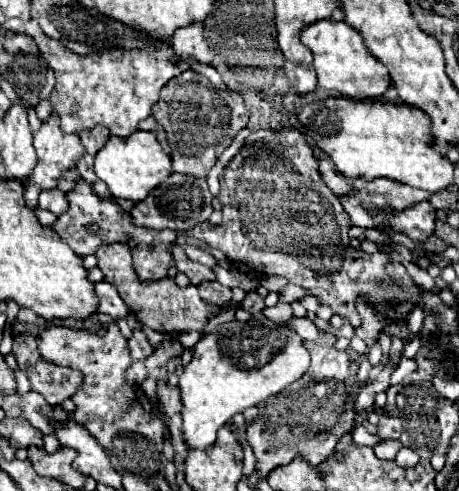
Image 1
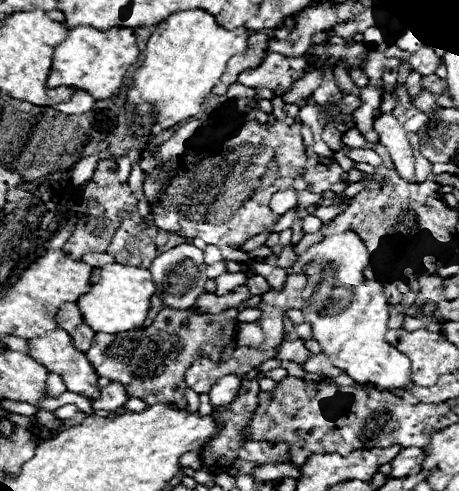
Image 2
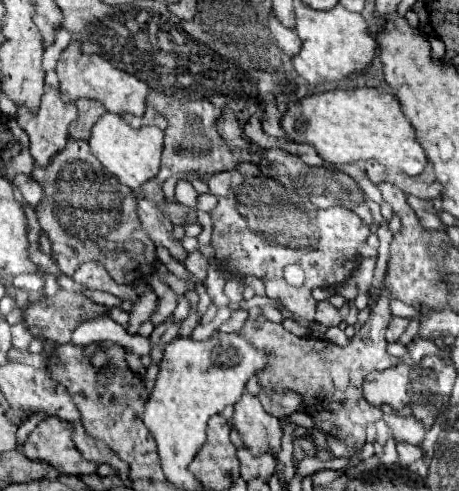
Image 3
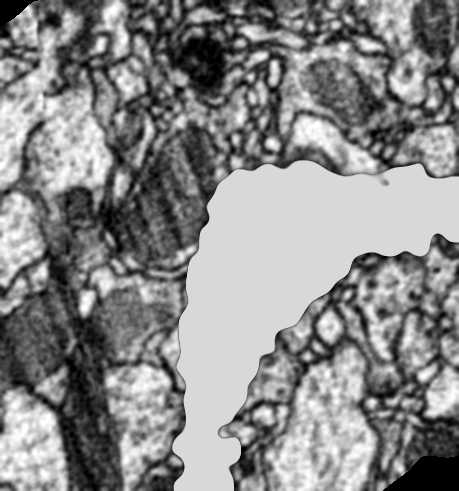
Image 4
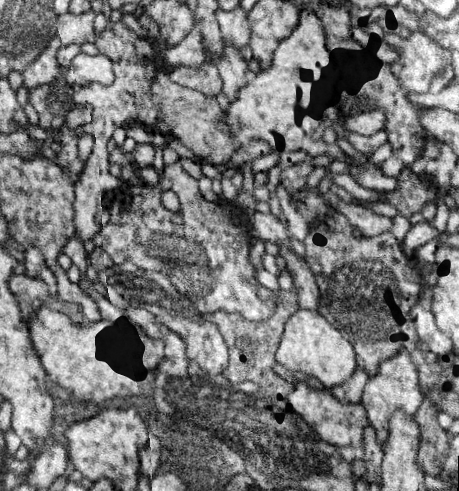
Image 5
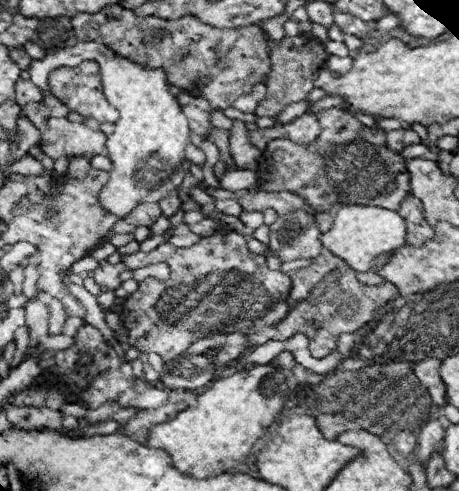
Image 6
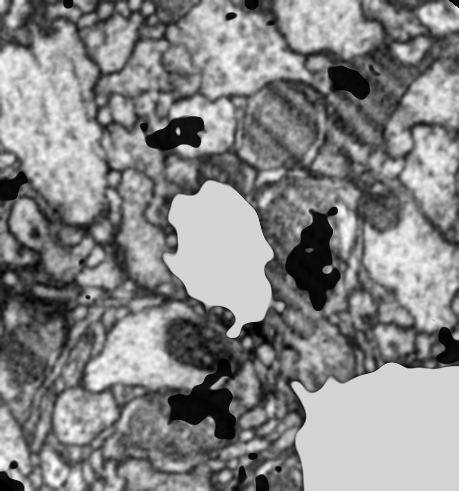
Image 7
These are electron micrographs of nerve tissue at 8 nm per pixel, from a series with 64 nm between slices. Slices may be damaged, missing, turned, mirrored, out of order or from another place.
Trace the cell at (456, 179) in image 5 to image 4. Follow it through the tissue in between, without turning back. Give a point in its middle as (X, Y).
(410, 403)

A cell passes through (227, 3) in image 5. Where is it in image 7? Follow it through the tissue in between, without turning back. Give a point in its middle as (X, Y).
(75, 483)

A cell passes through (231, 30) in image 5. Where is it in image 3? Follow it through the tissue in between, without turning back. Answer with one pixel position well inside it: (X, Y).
(264, 467)

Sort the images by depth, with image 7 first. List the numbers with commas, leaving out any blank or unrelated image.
7, 1, 4, 2, 6, 3, 5

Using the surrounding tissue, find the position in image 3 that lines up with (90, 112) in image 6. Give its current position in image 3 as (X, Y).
(227, 439)

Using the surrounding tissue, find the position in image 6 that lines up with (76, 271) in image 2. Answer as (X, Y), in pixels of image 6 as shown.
(392, 271)

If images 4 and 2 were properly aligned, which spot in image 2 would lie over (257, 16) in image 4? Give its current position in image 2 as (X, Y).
(406, 131)

